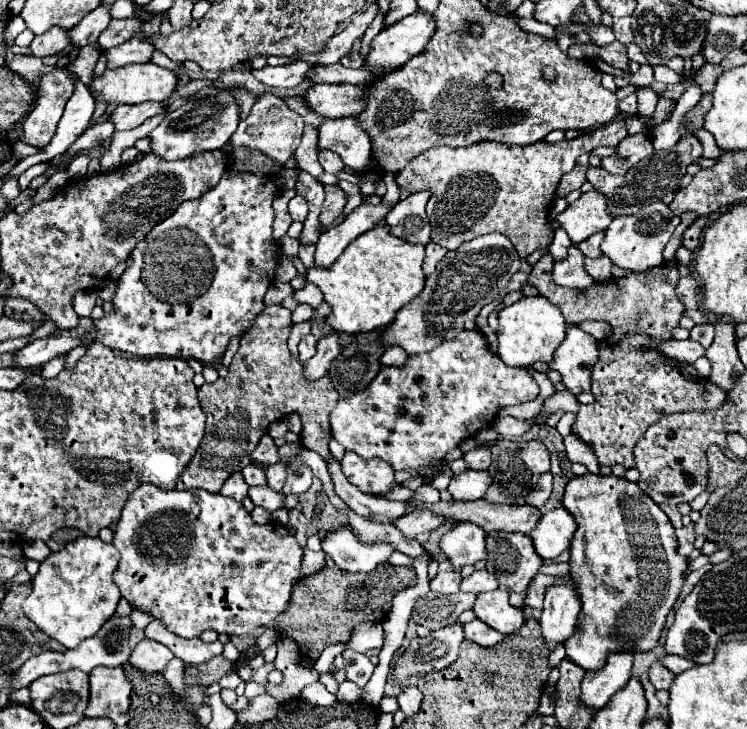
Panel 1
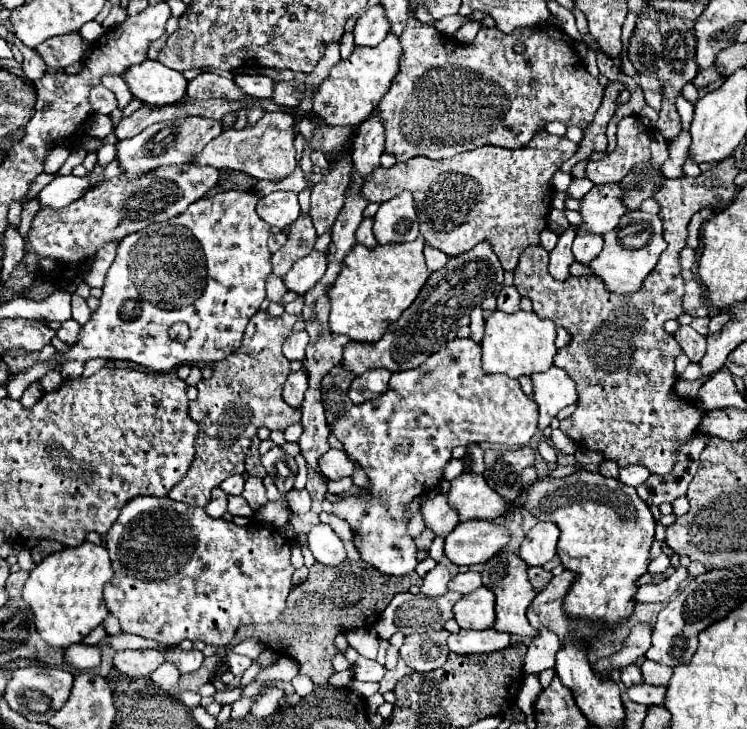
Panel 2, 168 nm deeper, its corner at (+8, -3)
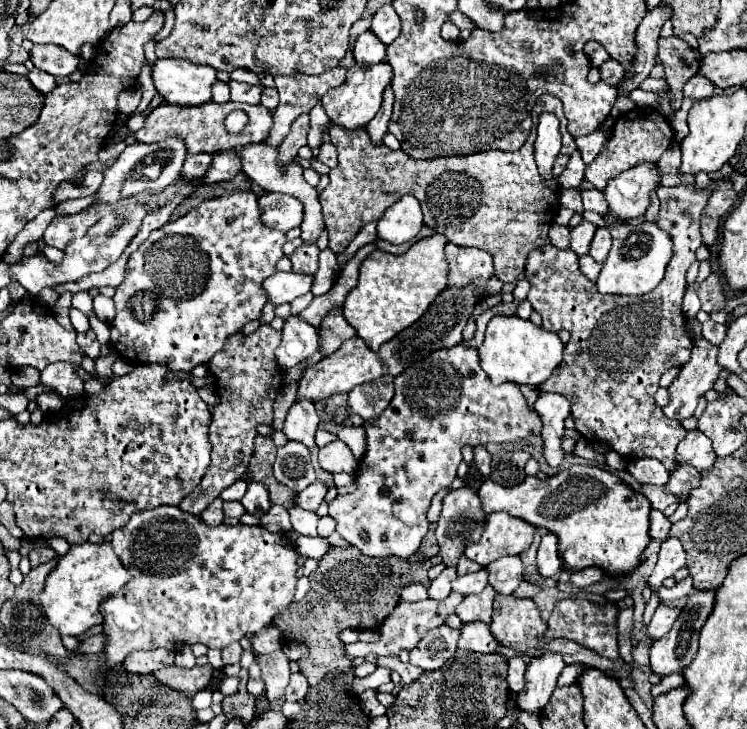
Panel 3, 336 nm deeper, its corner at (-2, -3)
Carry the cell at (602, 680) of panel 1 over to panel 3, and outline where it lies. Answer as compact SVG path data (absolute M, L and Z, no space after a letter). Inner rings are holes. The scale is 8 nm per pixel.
M659 603L659 607L657 607L655 613L653 613L653 619L651 619L651 623L649 623L649 633L651 633L651 637L653 637L653 639L661 639L663 635L667 635L669 629L673 627L675 619L679 617L679 613L681 613L681 609L677 609L677 607L667 607L667 605Z

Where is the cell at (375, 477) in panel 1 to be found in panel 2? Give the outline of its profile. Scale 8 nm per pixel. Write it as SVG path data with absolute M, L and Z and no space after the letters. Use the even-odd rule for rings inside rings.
M329 449L319 461L319 469L329 479L343 479L355 473L355 463L343 449Z

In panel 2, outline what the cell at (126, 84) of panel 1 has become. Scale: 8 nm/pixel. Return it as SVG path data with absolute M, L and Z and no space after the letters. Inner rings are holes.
M143 61L141 65L131 65L123 79L135 99L147 105L171 105L177 103L187 89L187 79L159 61Z

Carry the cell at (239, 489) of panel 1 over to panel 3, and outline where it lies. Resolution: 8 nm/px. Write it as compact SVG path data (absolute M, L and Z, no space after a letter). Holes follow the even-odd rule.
M215 499L199 517L201 517L201 521L203 523L207 523L207 525L219 525L221 521L223 521L223 509L221 509L221 505L223 505L223 499Z

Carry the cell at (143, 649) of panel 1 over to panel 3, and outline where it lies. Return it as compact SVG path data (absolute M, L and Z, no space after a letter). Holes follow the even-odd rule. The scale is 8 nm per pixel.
M155 649L155 651L133 651L127 659L125 659L125 669L129 673L137 673L137 675L147 675L153 673L155 669L163 669L169 667L175 659L173 651L167 649Z

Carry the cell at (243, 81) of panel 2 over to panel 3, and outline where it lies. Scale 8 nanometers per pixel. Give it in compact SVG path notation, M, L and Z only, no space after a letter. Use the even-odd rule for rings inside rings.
M229 81L229 89L231 89L231 101L249 103L249 105L257 105L259 97L261 97L261 91L263 91L263 87L237 83L237 81Z

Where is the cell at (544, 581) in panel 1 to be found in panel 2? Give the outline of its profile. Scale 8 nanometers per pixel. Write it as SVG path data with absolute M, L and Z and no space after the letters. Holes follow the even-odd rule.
M565 569L561 575L553 577L553 579L535 595L533 605L543 605L543 603L549 603L549 601L555 601L555 599L565 597L569 585L573 583L573 577L575 577L575 573L573 573L573 571L567 571L567 569Z

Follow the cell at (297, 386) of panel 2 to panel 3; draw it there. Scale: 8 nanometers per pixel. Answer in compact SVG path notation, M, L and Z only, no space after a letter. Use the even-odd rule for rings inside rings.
M299 401L293 403L293 407L287 413L283 433L289 441L301 441L303 445L311 447L315 445L315 431L319 425L319 415L315 411L315 405L311 401Z

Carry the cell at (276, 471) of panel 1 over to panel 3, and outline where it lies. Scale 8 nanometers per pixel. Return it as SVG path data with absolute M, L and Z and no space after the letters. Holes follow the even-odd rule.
M249 483L247 493L245 493L243 499L241 499L241 505L245 507L247 513L251 513L251 515L255 515L255 517L265 515L267 509L271 507L271 501L269 501L269 497L267 497L267 489L265 489L265 485Z

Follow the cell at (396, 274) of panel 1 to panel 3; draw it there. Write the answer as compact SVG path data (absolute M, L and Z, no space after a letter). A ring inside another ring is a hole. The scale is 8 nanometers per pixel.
M435 233L433 237L415 243L403 255L377 251L371 253L367 261L363 261L359 283L347 295L343 315L371 351L379 349L397 333L411 327L427 311L427 305L431 305L435 297L447 287L449 267L445 259L445 243L447 239Z

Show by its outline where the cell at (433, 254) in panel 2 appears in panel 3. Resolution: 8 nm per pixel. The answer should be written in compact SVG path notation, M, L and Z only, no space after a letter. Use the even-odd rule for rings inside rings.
M447 243L445 247L449 261L449 285L455 289L471 287L481 293L493 275L493 259L487 251L473 247L457 247Z

